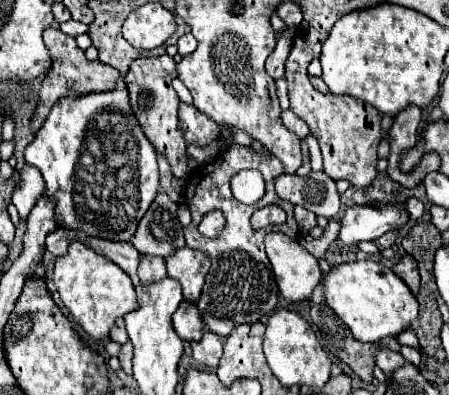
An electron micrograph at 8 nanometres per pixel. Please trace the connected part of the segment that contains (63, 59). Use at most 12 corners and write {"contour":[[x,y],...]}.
{"contour":[[43,33],[53,67],[42,80],[33,131],[53,103],[77,93],[113,91],[119,71],[89,61],[75,37]]}

